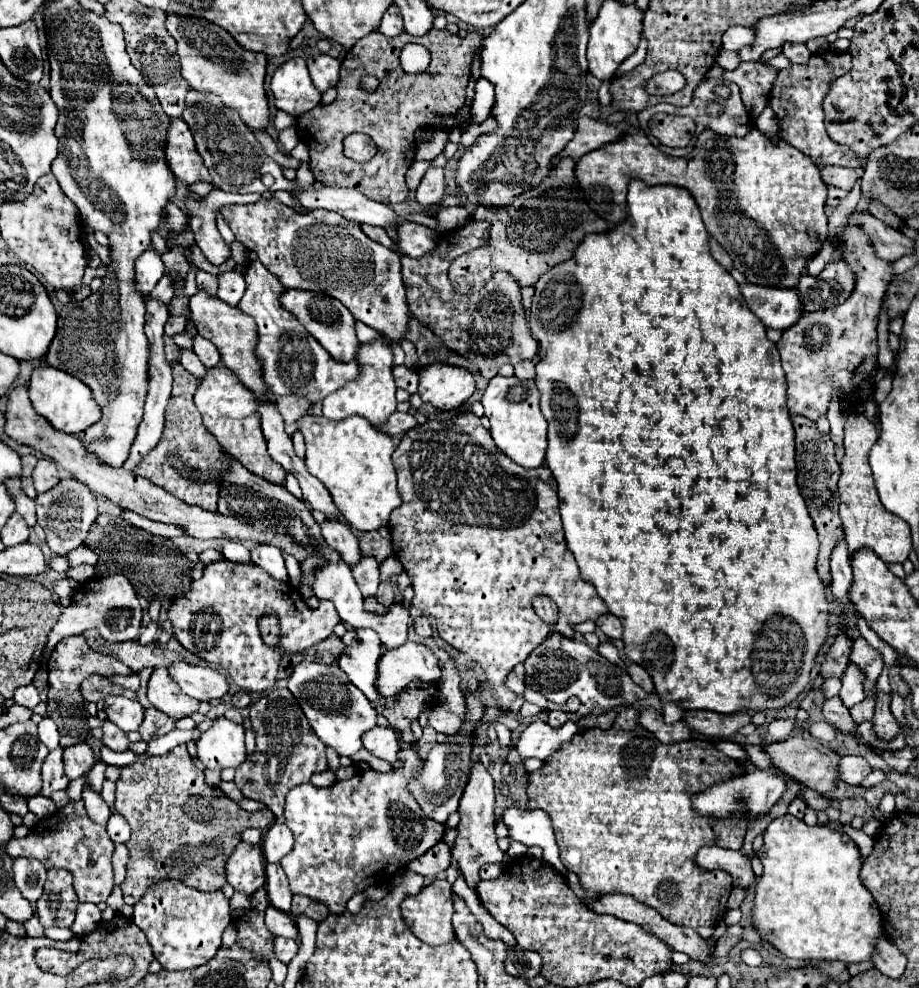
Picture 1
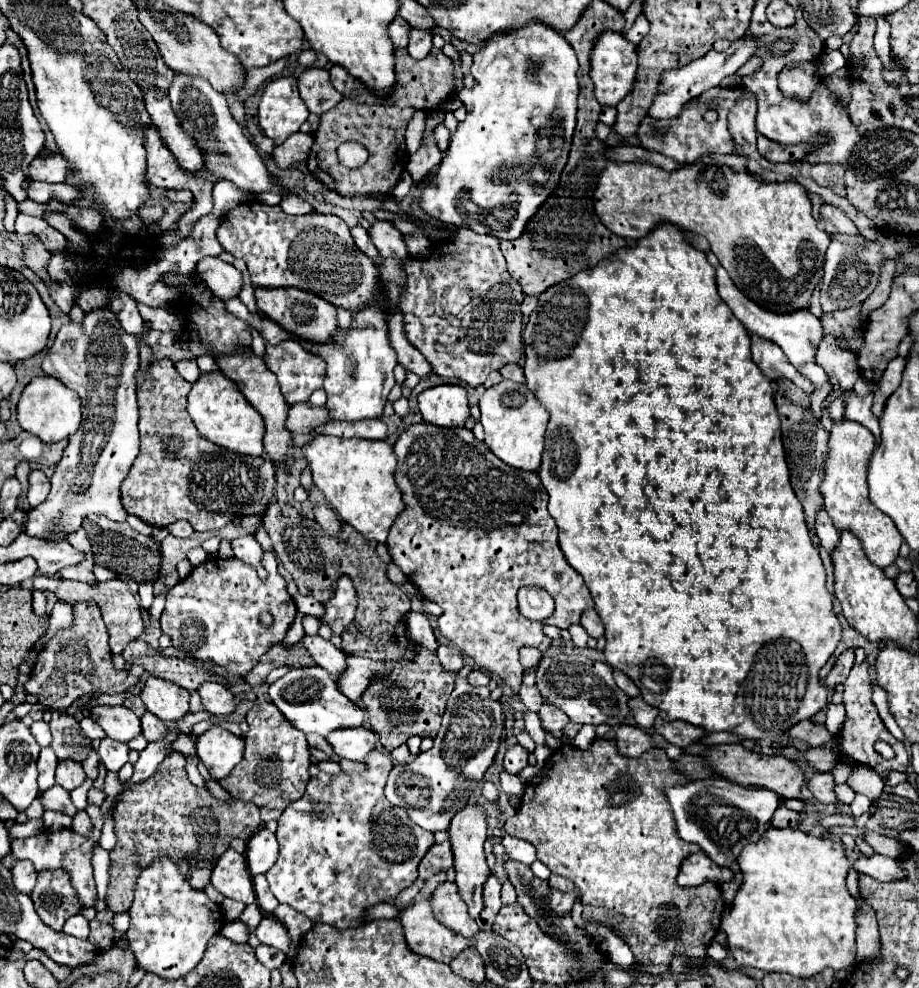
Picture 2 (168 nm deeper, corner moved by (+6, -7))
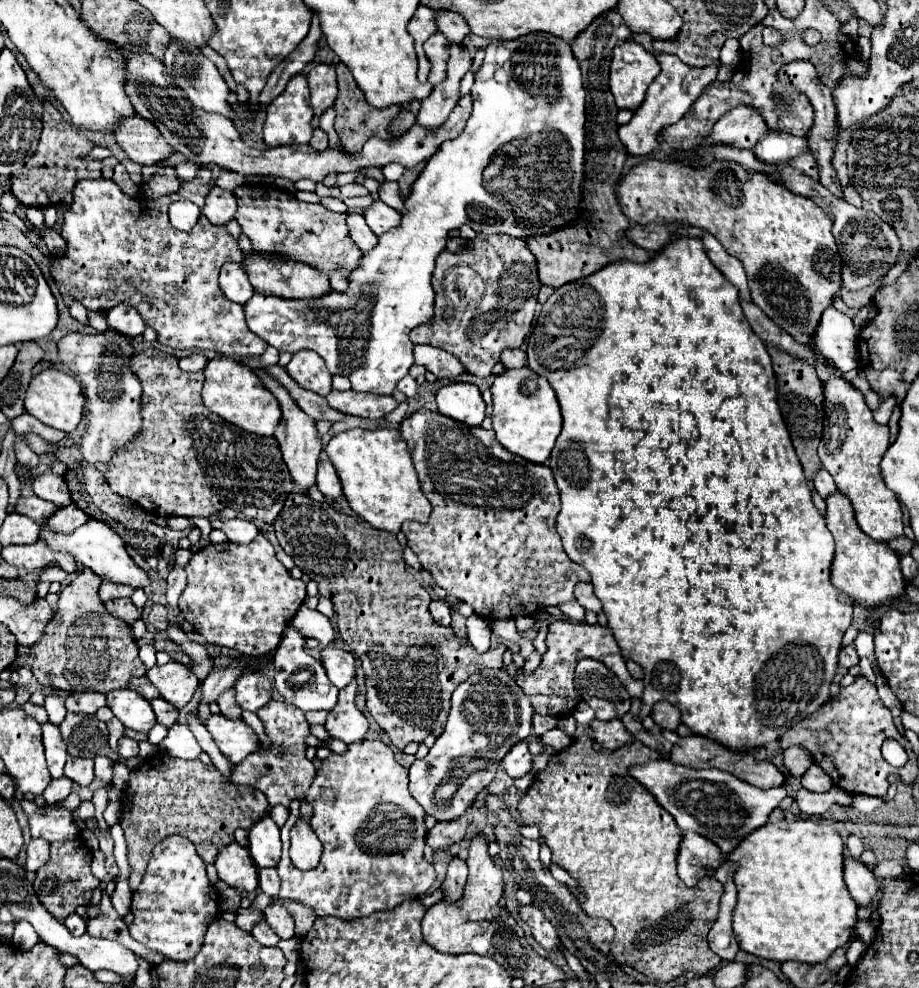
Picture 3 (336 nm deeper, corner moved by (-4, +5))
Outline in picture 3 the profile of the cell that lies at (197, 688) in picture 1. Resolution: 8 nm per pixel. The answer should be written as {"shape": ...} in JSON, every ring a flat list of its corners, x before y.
{"shape":[[251,672,251,674,243,674,233,688,235,688,237,704,243,710,257,712,265,704,269,704,271,692,273,692,273,682,267,676,263,676,261,672]]}

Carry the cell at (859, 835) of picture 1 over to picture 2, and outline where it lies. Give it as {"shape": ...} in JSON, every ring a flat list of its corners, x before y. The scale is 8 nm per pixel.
{"shape":[[850,870,846,878,846,886,850,894,856,898,858,903,862,903,862,898,858,889,859,874,855,870]]}

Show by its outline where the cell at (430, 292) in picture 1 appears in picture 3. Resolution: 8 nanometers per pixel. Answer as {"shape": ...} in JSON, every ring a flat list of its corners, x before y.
{"shape":[[477,234,473,242,461,254,441,252,437,258,437,266,433,272,433,290,435,290,435,318,429,326,419,326,411,330,413,344,429,344,437,346,445,352,451,352,461,360,467,372,487,378,491,376,491,368,499,362,499,354,505,348,521,348,527,334,531,332,537,292,541,288,537,276,537,260,529,252,525,240,511,238,507,234]]}

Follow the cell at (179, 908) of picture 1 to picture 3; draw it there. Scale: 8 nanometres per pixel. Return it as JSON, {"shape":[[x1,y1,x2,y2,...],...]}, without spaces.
{"shape":[[169,836,153,848,143,882,133,892,133,922,129,924,129,934,143,946,171,960,193,960,203,946,207,930,205,918,217,912,217,902,219,896,207,880,205,862,197,856,195,846,181,836]]}

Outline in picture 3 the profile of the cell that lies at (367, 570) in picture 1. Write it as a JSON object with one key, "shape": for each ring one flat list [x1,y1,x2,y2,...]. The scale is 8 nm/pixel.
{"shape":[[259,534,249,544,209,544,191,556,185,572,187,588,179,596,179,608,185,620,189,620,197,628,197,632,205,636,207,642,235,648,245,656,261,656,273,652,273,648,277,648,277,644,281,642,285,626,305,600,305,582,295,580,287,574,287,568,275,556,273,544,263,534]]}

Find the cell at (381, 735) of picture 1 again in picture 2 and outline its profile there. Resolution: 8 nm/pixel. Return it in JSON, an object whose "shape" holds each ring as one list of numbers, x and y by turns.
{"shape":[[357,726,357,728,345,728,333,732,331,736,327,736,327,742,341,758,353,762,365,762,369,752,373,752,377,746,377,736,375,732]]}

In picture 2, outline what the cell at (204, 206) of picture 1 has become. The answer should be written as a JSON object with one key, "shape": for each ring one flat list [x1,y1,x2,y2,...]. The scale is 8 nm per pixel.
{"shape":[[203,258,197,264,197,276,207,284,207,288,221,300,229,300,239,294,241,290,241,272,233,266,223,262,221,258]]}

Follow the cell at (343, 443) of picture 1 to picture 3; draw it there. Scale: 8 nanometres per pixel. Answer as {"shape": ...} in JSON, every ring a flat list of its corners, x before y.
{"shape":[[351,428,331,438,327,446,327,456,335,464,335,470,341,478,343,494,351,510,369,524,373,524,373,528,397,534,405,520,415,520,423,524,427,522,431,514,431,504,421,492,411,452,399,428]]}

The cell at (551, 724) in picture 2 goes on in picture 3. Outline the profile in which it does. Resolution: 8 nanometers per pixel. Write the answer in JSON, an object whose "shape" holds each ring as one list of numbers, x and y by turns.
{"shape":[[535,714,533,718,533,734,537,738,541,738,547,730,555,728,557,726,557,718,555,716,541,716,541,714]]}

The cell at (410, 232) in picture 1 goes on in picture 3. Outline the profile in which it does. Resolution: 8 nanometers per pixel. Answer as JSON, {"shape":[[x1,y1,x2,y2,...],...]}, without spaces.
{"shape":[[375,200,369,208,365,208,363,216,367,220,367,226,377,236,385,234,389,228,393,228,401,222,401,214,397,210,393,210,391,206,387,206,385,202,381,202,381,200]]}

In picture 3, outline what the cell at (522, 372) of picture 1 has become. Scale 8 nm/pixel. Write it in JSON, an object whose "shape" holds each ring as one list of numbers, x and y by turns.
{"shape":[[503,350,501,352,501,364,505,368,521,368,527,364,523,350]]}

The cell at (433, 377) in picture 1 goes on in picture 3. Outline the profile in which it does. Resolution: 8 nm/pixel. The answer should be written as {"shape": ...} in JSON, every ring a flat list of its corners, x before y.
{"shape":[[449,384,437,392,439,412,467,426,481,426,485,418,485,402,473,384]]}

